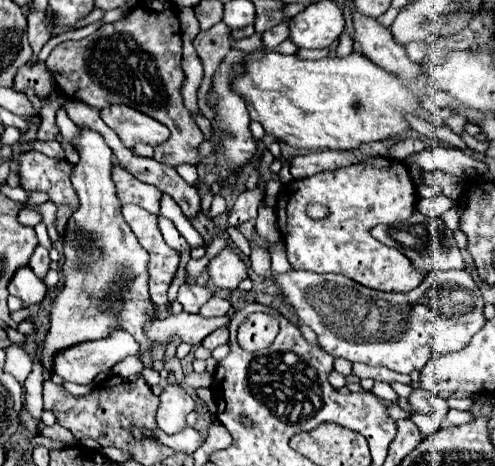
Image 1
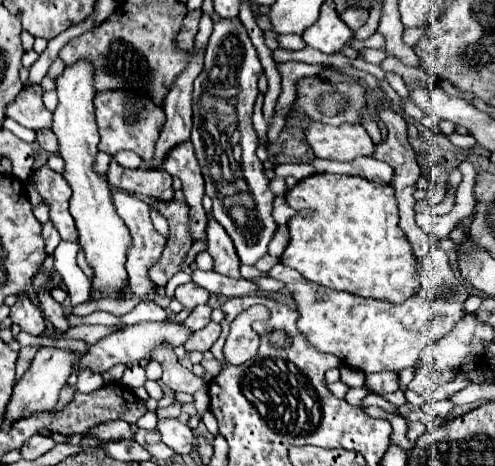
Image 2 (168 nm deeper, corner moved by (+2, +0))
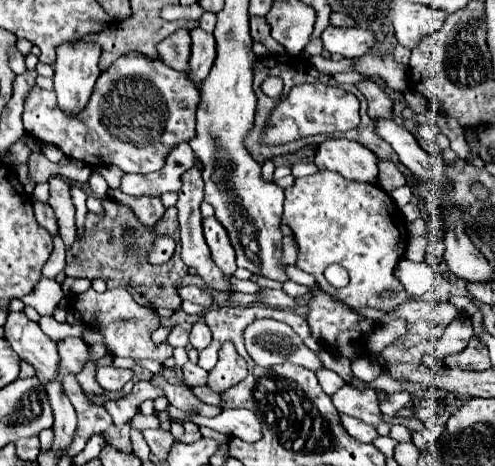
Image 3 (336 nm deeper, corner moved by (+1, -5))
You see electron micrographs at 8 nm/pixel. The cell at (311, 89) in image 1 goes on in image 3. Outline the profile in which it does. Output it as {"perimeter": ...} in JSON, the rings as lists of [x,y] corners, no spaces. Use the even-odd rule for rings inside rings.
{"perimeter":[[[329,139],[319,145],[315,155],[319,169],[329,169],[345,177],[347,181],[375,183],[377,181],[377,157],[367,147],[349,139]]]}

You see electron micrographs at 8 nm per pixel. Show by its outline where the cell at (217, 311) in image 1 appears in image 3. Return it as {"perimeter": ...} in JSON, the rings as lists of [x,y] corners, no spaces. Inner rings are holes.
{"perimeter":[[[179,323],[175,325],[169,335],[167,335],[167,343],[171,347],[187,347],[189,343],[189,331],[191,331],[191,323]]]}

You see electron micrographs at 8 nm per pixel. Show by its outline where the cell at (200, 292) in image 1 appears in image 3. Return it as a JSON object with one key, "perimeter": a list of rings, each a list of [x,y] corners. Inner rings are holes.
{"perimeter":[[[183,285],[179,287],[179,295],[183,301],[191,301],[191,303],[199,303],[203,307],[211,307],[213,305],[213,295],[203,289],[203,287],[197,287],[197,285]]]}

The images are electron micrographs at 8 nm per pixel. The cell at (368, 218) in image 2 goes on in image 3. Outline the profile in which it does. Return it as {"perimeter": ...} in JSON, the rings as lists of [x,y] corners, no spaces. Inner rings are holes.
{"perimeter":[[[319,171],[311,177],[295,179],[295,185],[285,189],[285,211],[283,211],[281,221],[293,231],[293,237],[299,245],[297,267],[311,273],[323,291],[339,297],[349,307],[375,307],[375,309],[381,309],[387,313],[387,311],[397,309],[397,305],[401,305],[403,301],[409,299],[407,291],[393,275],[393,269],[399,263],[399,259],[403,257],[407,239],[409,239],[407,229],[405,229],[405,219],[403,219],[401,211],[395,207],[395,203],[391,201],[391,197],[377,185],[343,181],[343,177],[339,177],[339,173],[333,173],[333,171]],[[331,263],[339,263],[349,271],[347,287],[335,289],[325,279],[323,271]],[[385,291],[393,291],[395,295],[383,299]]]}

